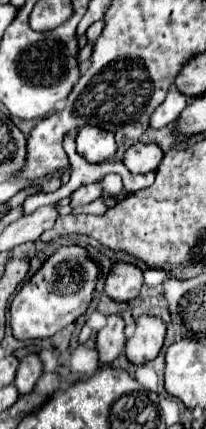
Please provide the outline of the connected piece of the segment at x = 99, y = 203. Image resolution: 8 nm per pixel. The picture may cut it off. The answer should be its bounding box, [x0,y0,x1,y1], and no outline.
[72,198,108,215]

